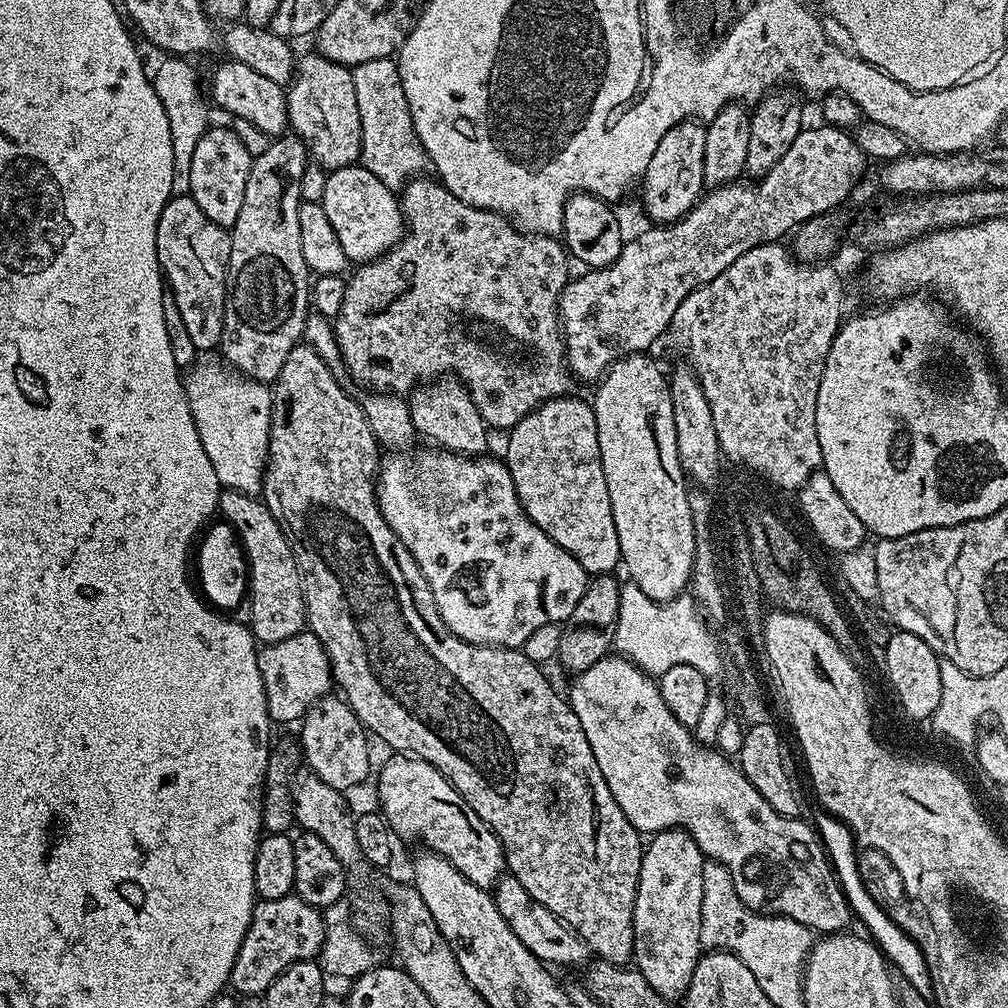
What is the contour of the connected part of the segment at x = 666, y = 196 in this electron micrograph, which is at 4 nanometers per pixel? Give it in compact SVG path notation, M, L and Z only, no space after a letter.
M693 119L684 120L678 126L666 130L662 142L658 142L650 166L642 177L644 184L644 212L656 226L673 224L696 207L697 200L705 191L702 165L706 154L706 127Z

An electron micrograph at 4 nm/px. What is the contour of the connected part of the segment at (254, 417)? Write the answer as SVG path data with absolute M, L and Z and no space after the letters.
M219 359L216 360L208 360L205 364L197 362L187 373L184 380L184 393L188 395L190 414L194 418L194 426L198 430L202 450L206 450L206 458L210 458L210 466L214 466L214 474L218 474L221 485L225 489L233 488L255 496L263 489L264 467L268 465L272 390L267 383L243 376L235 368L229 368Z

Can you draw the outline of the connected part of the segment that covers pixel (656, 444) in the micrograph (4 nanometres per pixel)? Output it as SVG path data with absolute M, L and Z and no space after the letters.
M633 354L616 360L609 366L602 379L595 385L596 397L591 397L592 413L598 426L598 450L602 454L602 470L606 474L606 490L610 494L610 506L614 514L614 526L618 530L618 546L620 547L620 559L623 567L628 567L631 583L636 584L646 598L655 600L672 600L681 595L689 587L692 579L692 563L696 553L696 531L692 521L692 501L690 488L686 483L686 477L680 459L678 458L678 438L674 438L674 406L670 402L670 390L668 389L668 376L663 372L648 354Z

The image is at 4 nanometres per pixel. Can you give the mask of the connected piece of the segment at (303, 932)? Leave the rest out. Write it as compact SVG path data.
M295 894L282 898L270 898L269 900L257 899L252 907L252 921L246 930L246 938L238 950L238 958L234 958L234 970L232 971L231 987L240 991L241 997L260 996L268 991L269 986L292 964L303 960L316 960L323 946L324 913L321 909L310 906L302 897Z

